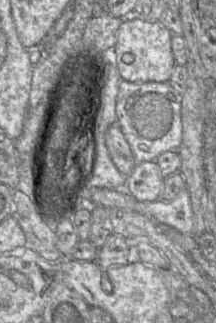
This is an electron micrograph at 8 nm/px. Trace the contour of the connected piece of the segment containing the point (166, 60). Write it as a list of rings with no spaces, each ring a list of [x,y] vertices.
[[[137,16],[123,19],[114,46],[116,68],[122,79],[130,82],[168,82],[176,65],[172,52],[173,34],[162,20],[146,21]]]

